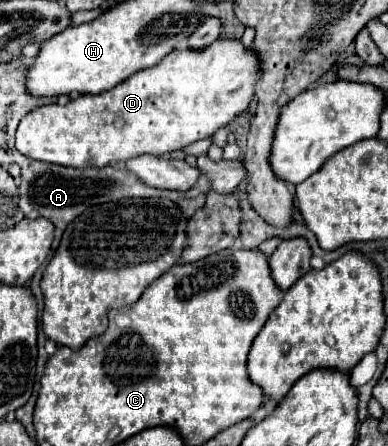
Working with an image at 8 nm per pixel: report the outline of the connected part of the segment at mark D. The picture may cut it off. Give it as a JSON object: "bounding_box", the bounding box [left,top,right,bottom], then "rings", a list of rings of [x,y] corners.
{"bounding_box":[17,39,259,169],"rings":[[[217,39],[203,51],[175,49],[171,55],[167,55],[167,59],[163,59],[163,63],[135,73],[131,79],[125,79],[111,91],[99,95],[81,95],[63,107],[57,103],[41,105],[27,113],[17,129],[17,151],[37,161],[75,169],[105,167],[139,155],[161,157],[175,149],[183,149],[189,143],[211,137],[219,127],[229,125],[235,117],[239,117],[255,95],[259,73],[259,59],[237,39]]]}

